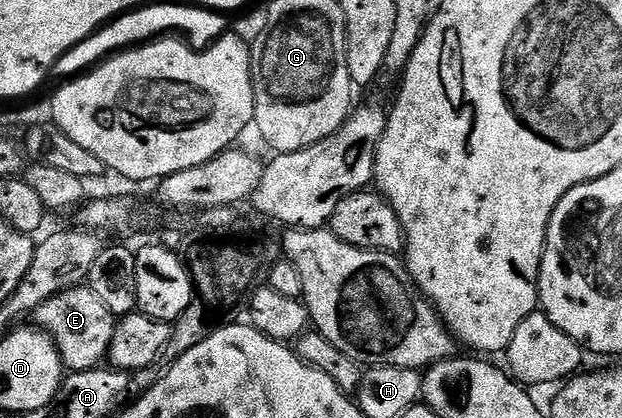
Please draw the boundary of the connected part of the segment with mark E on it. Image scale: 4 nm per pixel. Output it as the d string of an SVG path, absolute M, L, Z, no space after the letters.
M88 285L76 286L47 300L33 313L31 322L36 329L52 336L66 371L72 373L87 373L98 369L106 361L111 340L117 331L111 308L107 308L107 304L103 304L103 300L99 300L99 296L95 296Z

